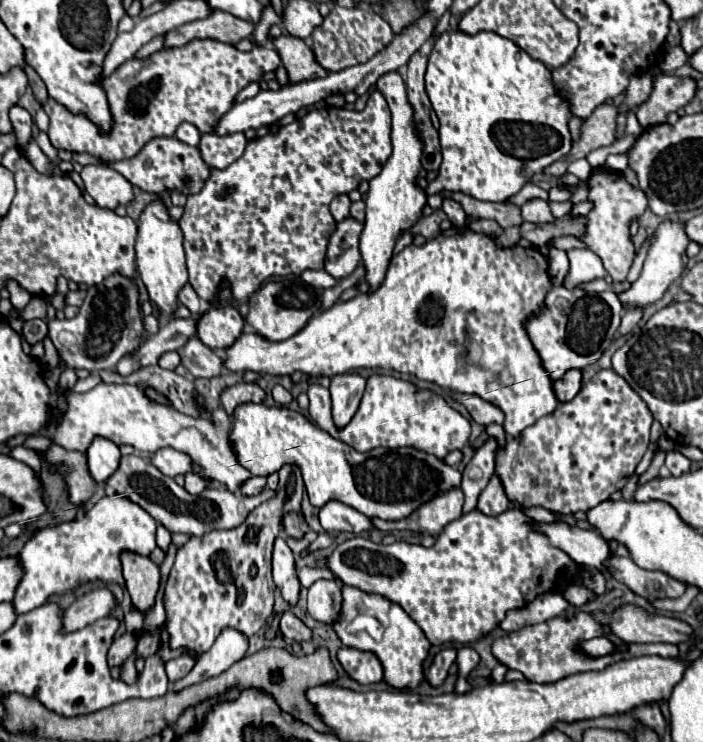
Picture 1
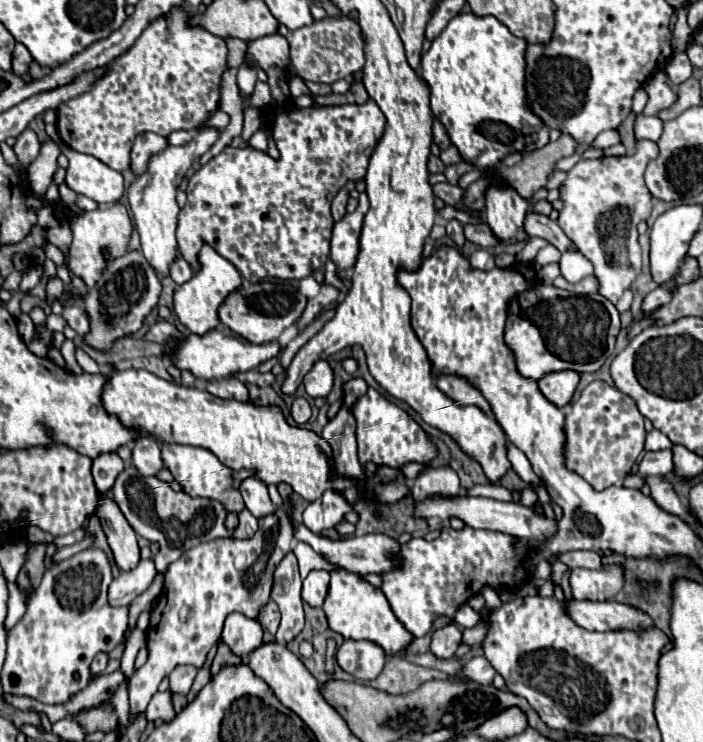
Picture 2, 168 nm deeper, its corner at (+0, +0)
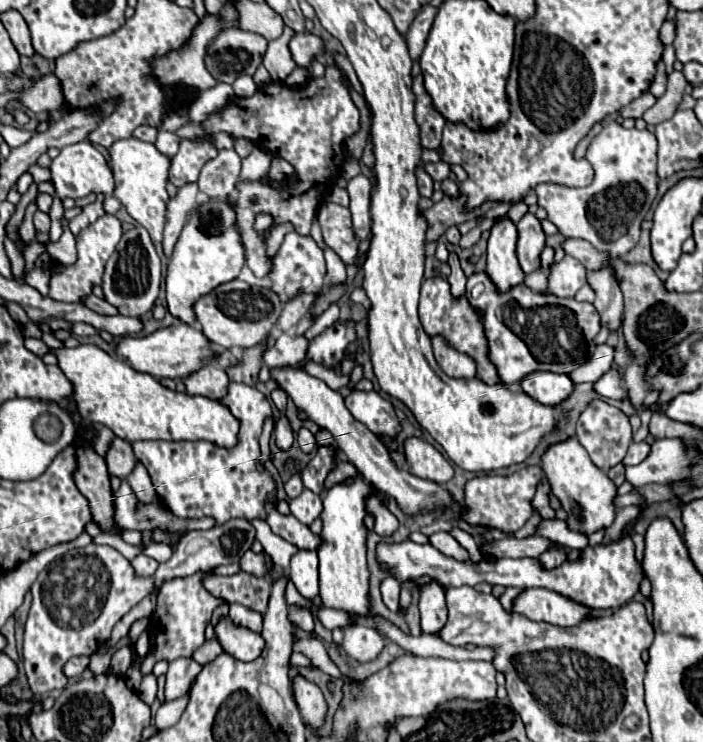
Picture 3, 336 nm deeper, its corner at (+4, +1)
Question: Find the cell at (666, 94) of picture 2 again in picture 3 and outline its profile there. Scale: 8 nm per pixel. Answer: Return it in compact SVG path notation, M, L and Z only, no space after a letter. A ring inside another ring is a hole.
M643 93L641 97L637 97L635 101L631 101L623 111L621 111L621 117L633 117L633 119L639 119L649 107L653 107L657 99L651 95L651 93Z

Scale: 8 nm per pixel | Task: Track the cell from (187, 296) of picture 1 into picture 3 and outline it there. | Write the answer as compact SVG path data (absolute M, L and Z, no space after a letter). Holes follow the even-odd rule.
M187 183L179 189L177 197L169 201L167 205L167 225L163 233L163 253L169 257L173 255L173 247L185 227L190 212L203 203L204 194L199 191L197 183Z

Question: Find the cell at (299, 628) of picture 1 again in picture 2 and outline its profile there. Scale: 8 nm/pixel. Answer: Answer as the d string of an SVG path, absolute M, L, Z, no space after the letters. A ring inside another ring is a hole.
M269 600L265 606L261 606L257 620L261 622L261 626L265 630L269 630L271 634L277 632L277 620L279 620L279 612L277 612L277 604L273 604L273 600Z

